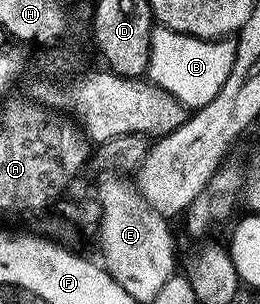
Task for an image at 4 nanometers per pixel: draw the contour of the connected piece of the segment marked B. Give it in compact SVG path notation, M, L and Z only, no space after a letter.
M157 26L149 43L149 72L161 72L159 87L174 96L180 104L200 106L209 104L211 98L219 94L219 86L223 86L223 82L227 82L227 74L231 74L236 53L236 39L201 40L198 36Z

